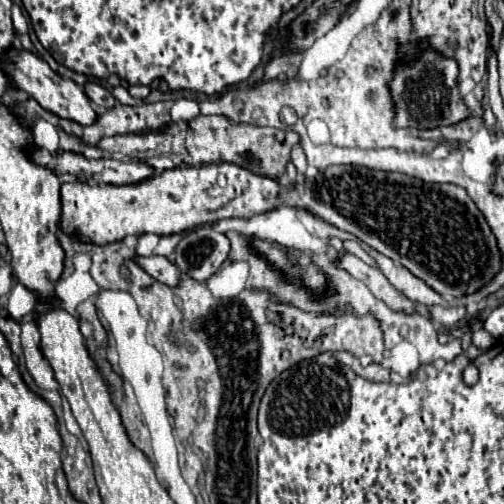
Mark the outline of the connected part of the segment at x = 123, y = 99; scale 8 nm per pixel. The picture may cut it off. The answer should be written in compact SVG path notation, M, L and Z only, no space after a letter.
M121 85L113 87L111 93L113 93L113 97L115 97L119 103L123 103L123 105L137 105L137 99L133 99L133 97L127 93L127 89L121 87Z

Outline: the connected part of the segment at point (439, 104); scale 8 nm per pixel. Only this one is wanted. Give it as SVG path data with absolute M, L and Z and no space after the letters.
M423 47L415 65L397 65L395 77L391 81L391 95L395 101L395 127L439 127L451 125L467 117L467 107L463 105L457 89L457 65L451 59L439 57L439 53Z

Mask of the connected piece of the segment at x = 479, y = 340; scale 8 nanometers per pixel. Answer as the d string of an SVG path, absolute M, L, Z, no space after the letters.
M483 327L481 329L475 329L473 331L473 345L479 347L479 349L489 349L493 345L493 337Z

